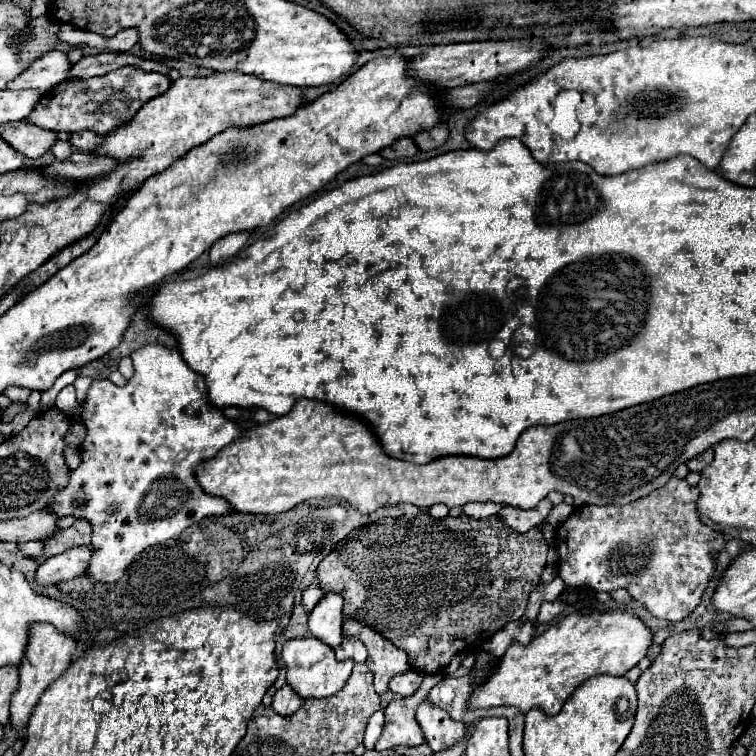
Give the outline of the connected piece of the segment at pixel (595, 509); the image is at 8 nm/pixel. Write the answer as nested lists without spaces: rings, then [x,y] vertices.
[[[670,478],[660,490],[624,504],[624,506],[582,506],[556,530],[558,546],[558,576],[566,586],[590,586],[598,592],[626,590],[634,600],[642,602],[648,612],[664,620],[686,618],[700,602],[700,596],[714,574],[716,558],[726,540],[724,534],[702,524],[696,514],[698,488],[688,486],[686,480]]]

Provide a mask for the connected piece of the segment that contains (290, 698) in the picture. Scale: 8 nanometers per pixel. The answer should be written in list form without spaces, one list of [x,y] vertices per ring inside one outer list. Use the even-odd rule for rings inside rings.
[[[282,686],[280,690],[276,690],[276,694],[272,698],[272,710],[278,712],[280,716],[290,716],[300,706],[302,706],[300,698],[296,698],[296,694],[292,694],[292,690],[288,690],[288,686]]]

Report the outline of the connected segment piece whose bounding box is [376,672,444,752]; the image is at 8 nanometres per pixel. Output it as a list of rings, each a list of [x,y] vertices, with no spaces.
[[[443,672],[425,674],[418,692],[408,698],[394,698],[384,710],[385,722],[382,736],[376,742],[376,750],[392,750],[396,746],[420,746],[424,734],[416,720],[416,710],[428,690],[444,677]]]

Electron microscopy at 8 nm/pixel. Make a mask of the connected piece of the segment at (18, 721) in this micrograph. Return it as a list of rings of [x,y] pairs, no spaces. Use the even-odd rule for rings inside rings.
[[[44,624],[32,626],[32,642],[28,642],[28,658],[24,658],[24,666],[20,666],[20,686],[10,706],[12,728],[16,732],[24,732],[28,728],[32,710],[38,704],[40,696],[54,680],[58,680],[70,668],[70,664],[74,662],[74,654],[76,654],[76,642],[64,638],[54,626],[44,626]]]

